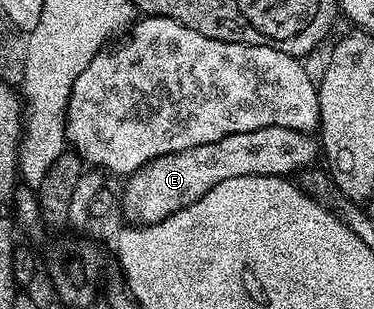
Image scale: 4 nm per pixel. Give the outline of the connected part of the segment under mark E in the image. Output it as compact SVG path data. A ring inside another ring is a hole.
M262 126L262 130L242 130L242 134L226 134L218 142L206 142L190 150L168 154L152 160L123 181L122 212L133 225L160 224L178 210L202 198L218 182L226 178L247 176L291 177L307 169L318 156L318 144L309 133L290 130L286 126Z

